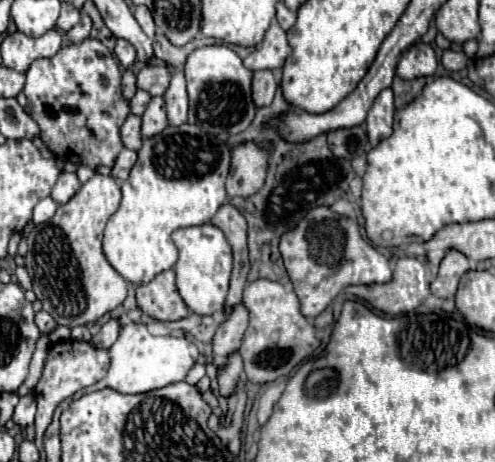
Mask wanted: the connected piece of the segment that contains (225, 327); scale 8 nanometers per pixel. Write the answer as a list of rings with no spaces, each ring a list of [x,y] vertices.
[[[236,305],[230,317],[218,327],[212,339],[212,355],[216,369],[226,367],[228,357],[240,349],[246,327],[248,327],[248,311],[244,305]]]

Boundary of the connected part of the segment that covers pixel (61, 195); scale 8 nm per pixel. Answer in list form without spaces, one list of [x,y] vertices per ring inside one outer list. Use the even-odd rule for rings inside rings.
[[[62,171],[60,177],[58,177],[58,181],[56,181],[56,185],[54,185],[54,189],[52,189],[52,199],[62,205],[62,203],[66,203],[78,189],[80,189],[80,181],[78,181],[76,173],[66,173],[66,171]]]

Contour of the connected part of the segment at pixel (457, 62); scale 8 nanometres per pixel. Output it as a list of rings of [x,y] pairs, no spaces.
[[[452,49],[444,51],[444,55],[442,55],[442,65],[448,71],[460,71],[460,69],[466,67],[466,63],[468,63],[468,57],[464,53],[456,53]]]

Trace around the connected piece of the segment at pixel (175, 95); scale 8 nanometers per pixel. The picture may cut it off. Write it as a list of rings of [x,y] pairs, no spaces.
[[[176,71],[170,87],[164,93],[164,103],[166,103],[166,113],[168,113],[168,123],[170,125],[182,125],[186,123],[188,115],[188,93],[186,93],[186,81],[184,73]]]

